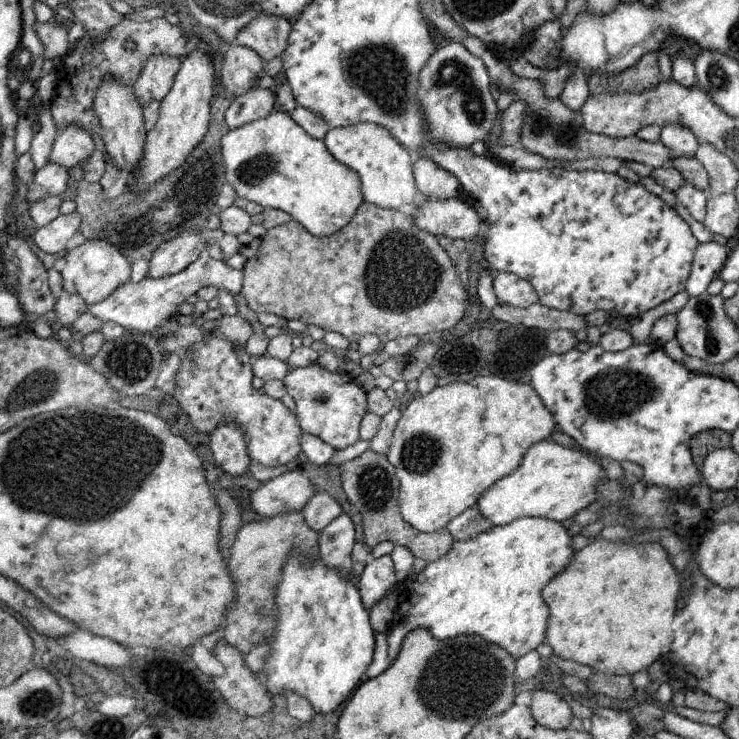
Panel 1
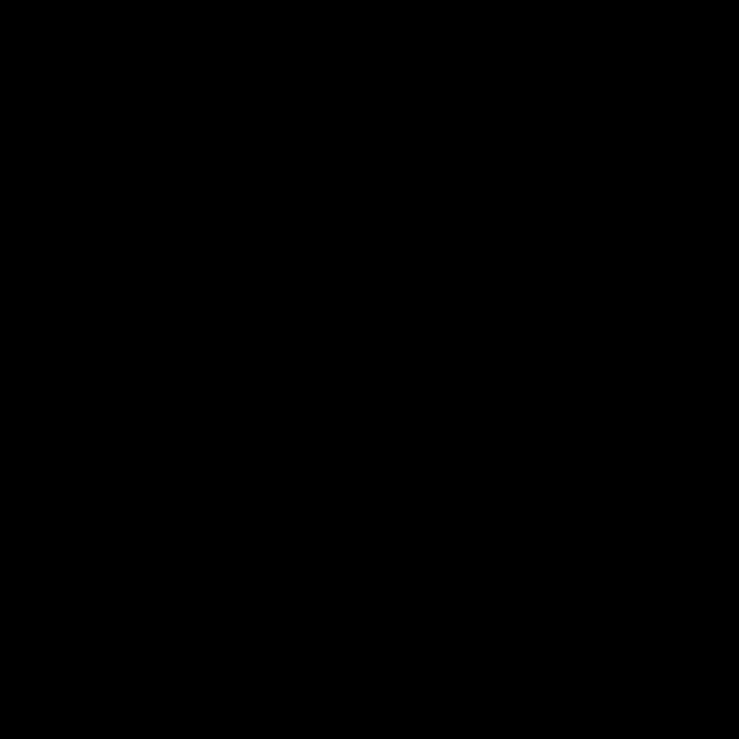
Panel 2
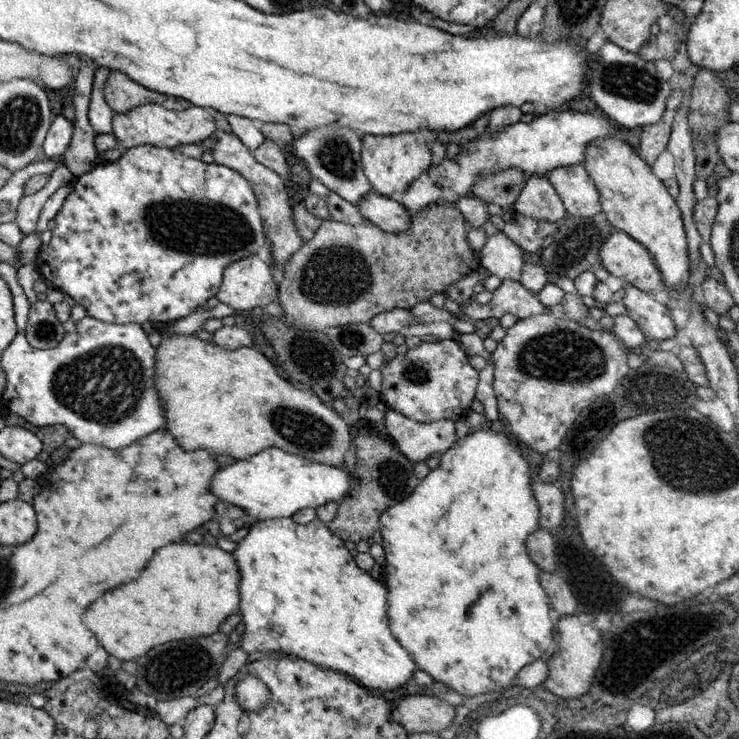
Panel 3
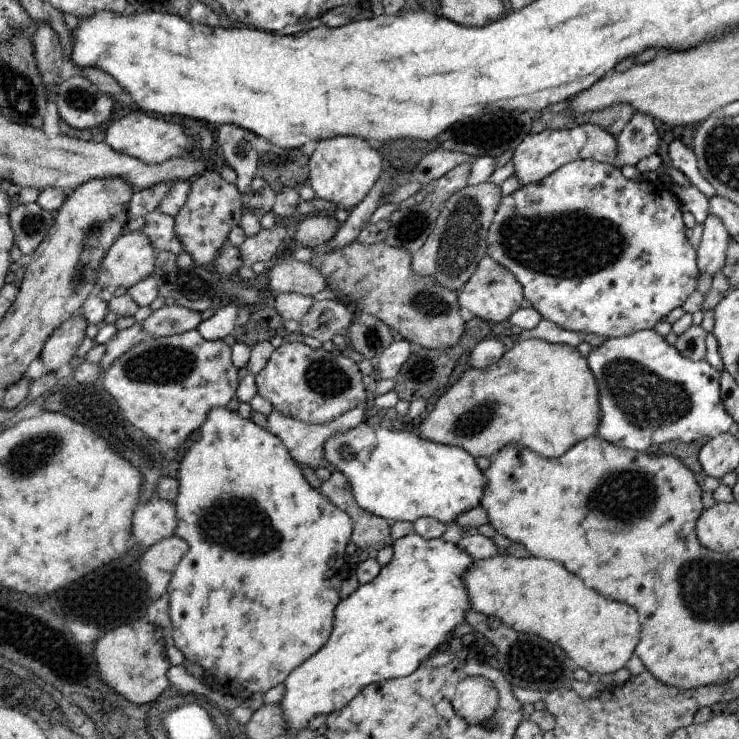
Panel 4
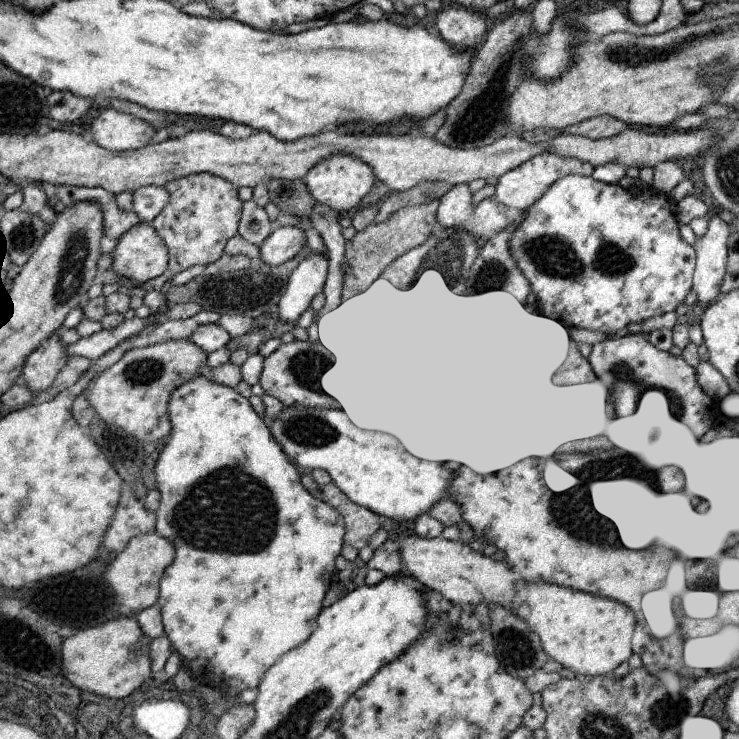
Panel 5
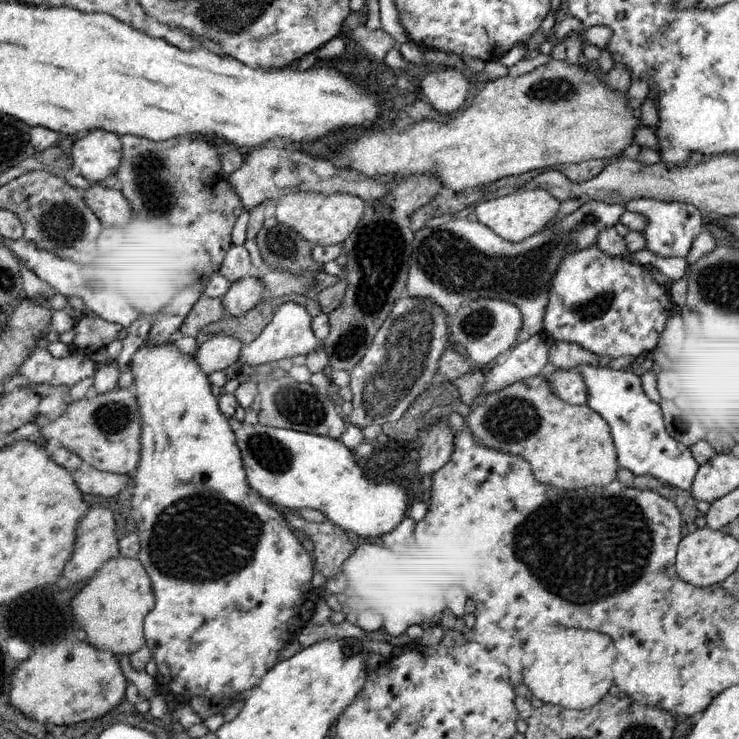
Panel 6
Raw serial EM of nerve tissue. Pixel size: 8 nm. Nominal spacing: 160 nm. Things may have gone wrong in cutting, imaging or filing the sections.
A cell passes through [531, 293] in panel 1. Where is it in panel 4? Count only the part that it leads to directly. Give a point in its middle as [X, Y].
[493, 293]

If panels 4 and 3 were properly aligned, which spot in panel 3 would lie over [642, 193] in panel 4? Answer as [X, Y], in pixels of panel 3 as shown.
[98, 182]

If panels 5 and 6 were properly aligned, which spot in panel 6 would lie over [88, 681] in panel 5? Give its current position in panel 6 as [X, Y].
[75, 712]

